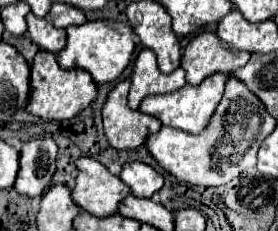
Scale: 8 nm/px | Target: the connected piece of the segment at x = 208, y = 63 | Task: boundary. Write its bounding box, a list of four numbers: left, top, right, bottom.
[182,31,250,85]

